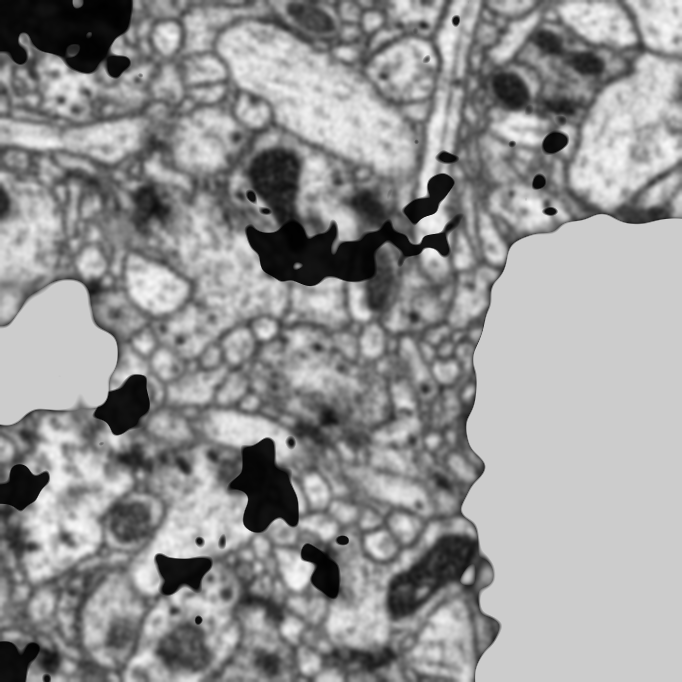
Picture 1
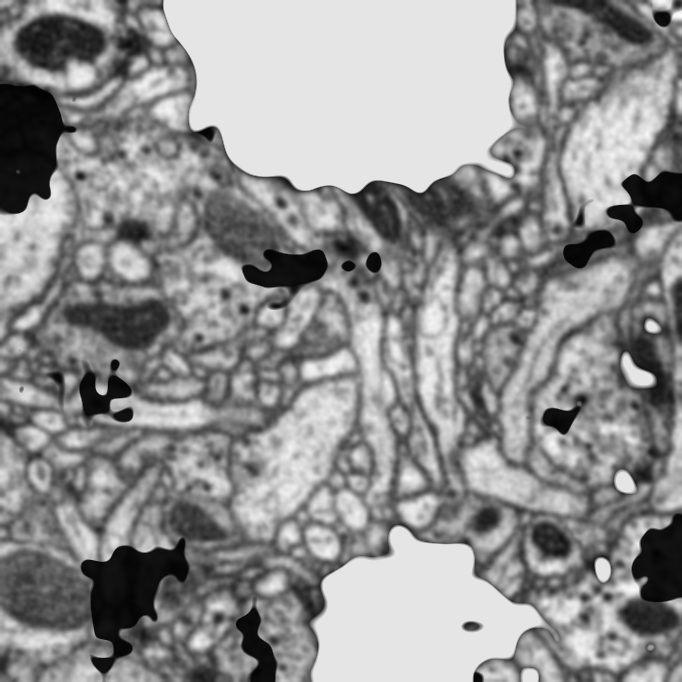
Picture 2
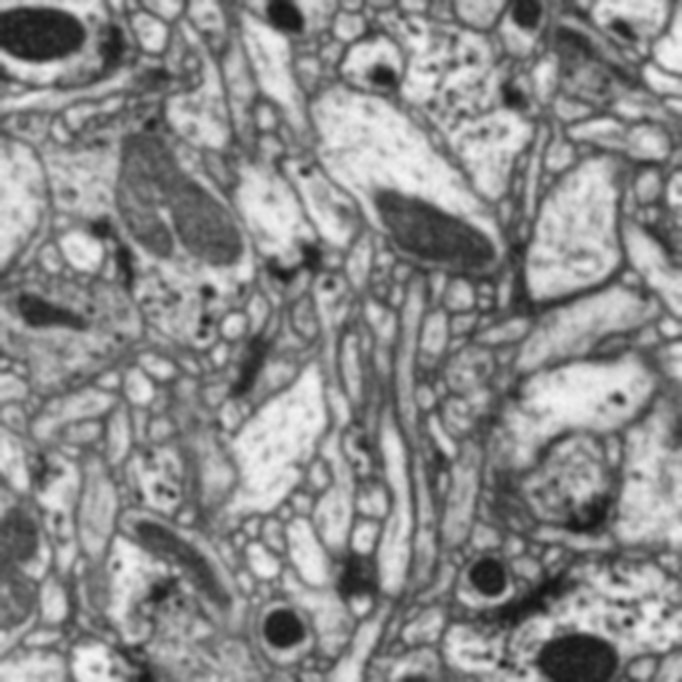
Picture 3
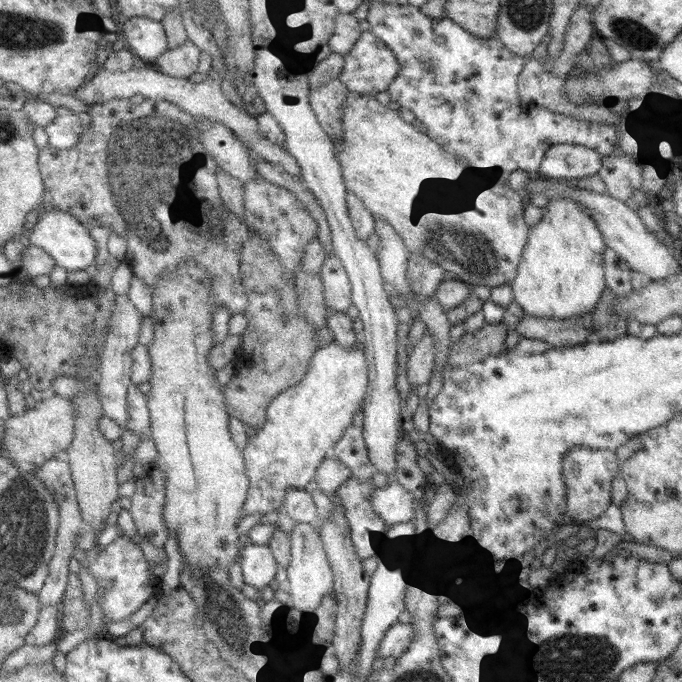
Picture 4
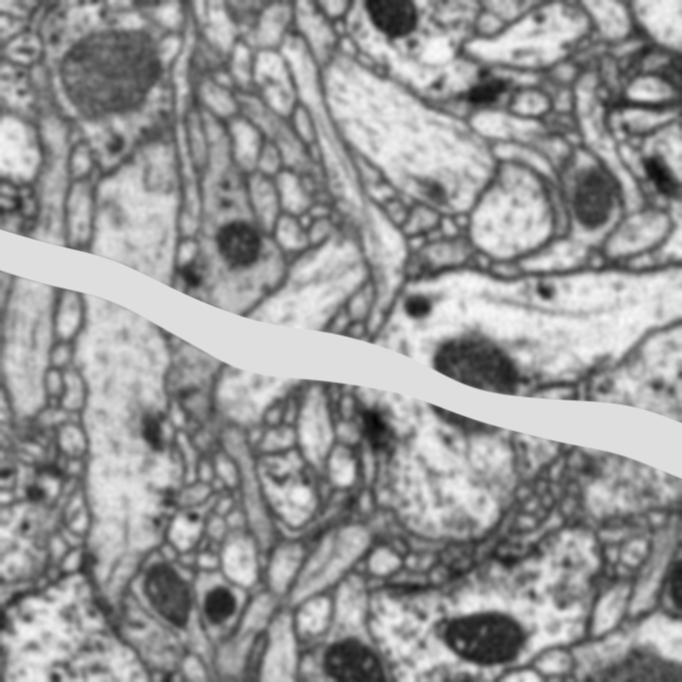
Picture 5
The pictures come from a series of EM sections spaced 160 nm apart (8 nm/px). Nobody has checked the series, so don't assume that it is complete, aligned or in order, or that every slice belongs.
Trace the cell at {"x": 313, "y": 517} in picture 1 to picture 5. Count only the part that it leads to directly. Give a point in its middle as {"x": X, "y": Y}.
{"x": 342, "y": 461}

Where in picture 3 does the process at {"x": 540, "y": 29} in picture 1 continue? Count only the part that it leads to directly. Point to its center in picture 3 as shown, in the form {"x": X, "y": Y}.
{"x": 592, "y": 70}

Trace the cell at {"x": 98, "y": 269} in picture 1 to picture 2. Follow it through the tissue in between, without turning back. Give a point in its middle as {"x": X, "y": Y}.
{"x": 89, "y": 257}

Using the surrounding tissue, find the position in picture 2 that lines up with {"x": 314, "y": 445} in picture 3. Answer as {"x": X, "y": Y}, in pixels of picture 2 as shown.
{"x": 359, "y": 426}

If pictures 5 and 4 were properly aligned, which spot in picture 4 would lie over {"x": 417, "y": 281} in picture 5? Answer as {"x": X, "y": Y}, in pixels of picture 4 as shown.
{"x": 464, "y": 360}

